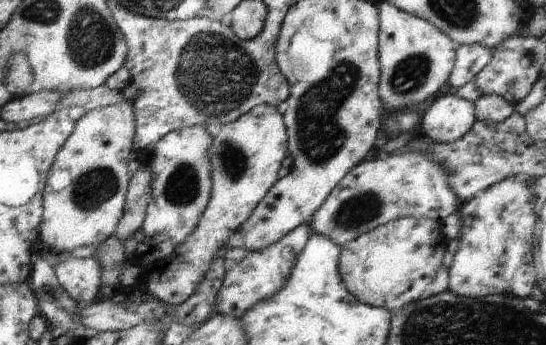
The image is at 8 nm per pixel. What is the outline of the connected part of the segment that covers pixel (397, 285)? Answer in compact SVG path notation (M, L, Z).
M398 218L345 243L338 262L344 289L363 304L389 312L415 302L442 266L448 240L439 227L433 219Z

